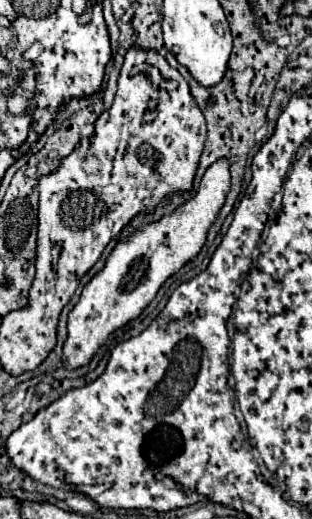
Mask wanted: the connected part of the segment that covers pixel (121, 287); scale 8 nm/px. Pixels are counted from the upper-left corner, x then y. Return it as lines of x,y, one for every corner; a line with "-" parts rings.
228,160
214,162
202,176
200,188
192,200
180,206
172,216
118,242
106,260
106,266
84,286
78,304
68,314
68,340
64,342
64,366
78,368
92,360
98,348
112,332
138,318
142,310
154,300
160,286
176,274
184,264
196,258
206,242
206,232
212,226
230,190

